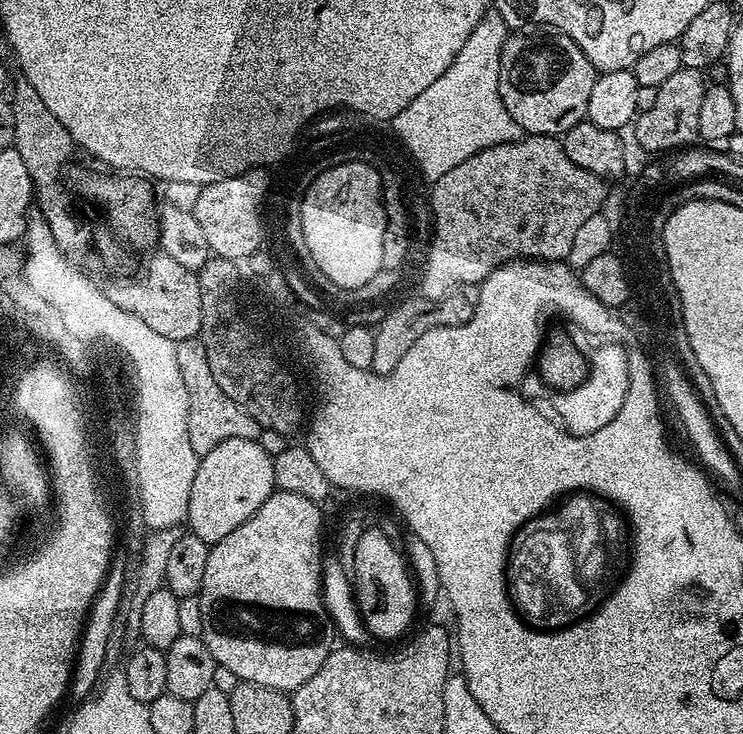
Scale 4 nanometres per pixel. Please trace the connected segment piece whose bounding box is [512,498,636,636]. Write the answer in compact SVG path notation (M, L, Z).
M603 498L598 507L606 510L606 574L600 584L584 584L576 570L574 570L574 522L572 522L572 578L576 586L586 594L582 606L568 610L568 608L536 608L536 610L512 610L512 616L528 628L528 632L536 632L536 636L556 636L556 632L568 632L568 628L576 628L576 624L584 624L584 620L592 620L592 616L600 616L616 596L620 596L620 588L628 584L628 576L632 576L632 568L636 568L636 520L632 520L632 512L628 512L625 504L614 498Z

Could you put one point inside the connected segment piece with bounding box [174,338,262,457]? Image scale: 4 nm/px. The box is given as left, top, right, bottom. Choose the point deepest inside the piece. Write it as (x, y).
(213, 418)

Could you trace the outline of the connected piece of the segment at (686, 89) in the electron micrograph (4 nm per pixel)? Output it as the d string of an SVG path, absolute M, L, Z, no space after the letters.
M680 68L662 86L655 89L652 105L637 115L634 121L636 140L648 152L675 153L700 140L698 134L698 110L702 107L702 94L706 87L706 76L699 68Z

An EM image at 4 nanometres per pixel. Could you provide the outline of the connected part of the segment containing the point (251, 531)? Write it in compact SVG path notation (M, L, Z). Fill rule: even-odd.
M273 491L272 496L266 498L266 502L262 502L262 506L252 517L246 522L242 522L242 526L238 526L238 530L226 534L226 538L222 538L222 542L209 547L206 558L206 574L202 577L202 586L198 597L202 606L202 626L204 627L202 639L216 663L227 666L241 682L254 682L258 686L270 686L291 694L296 691L298 686L302 686L302 682L306 682L306 678L314 675L314 670L318 670L322 666L322 662L326 662L328 653L334 647L334 641L332 641L334 627L323 602L323 586L321 584L320 508L321 505L317 501L302 498L302 494Z

